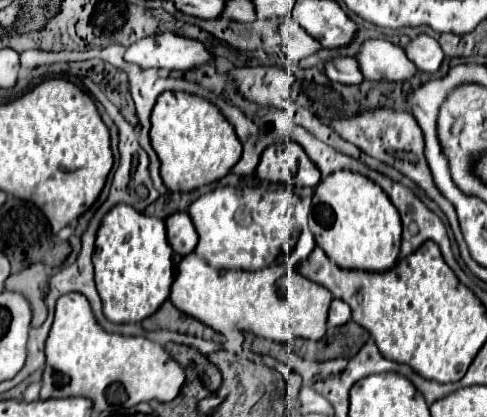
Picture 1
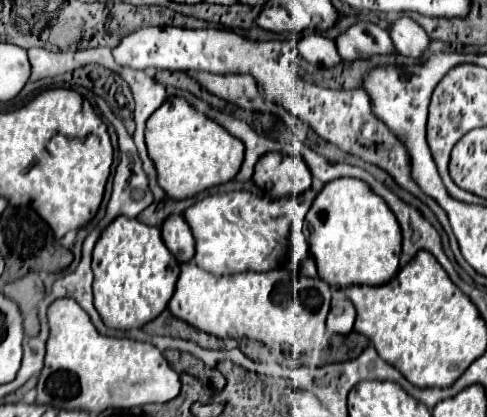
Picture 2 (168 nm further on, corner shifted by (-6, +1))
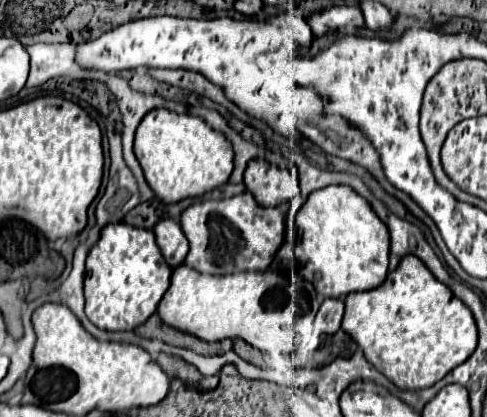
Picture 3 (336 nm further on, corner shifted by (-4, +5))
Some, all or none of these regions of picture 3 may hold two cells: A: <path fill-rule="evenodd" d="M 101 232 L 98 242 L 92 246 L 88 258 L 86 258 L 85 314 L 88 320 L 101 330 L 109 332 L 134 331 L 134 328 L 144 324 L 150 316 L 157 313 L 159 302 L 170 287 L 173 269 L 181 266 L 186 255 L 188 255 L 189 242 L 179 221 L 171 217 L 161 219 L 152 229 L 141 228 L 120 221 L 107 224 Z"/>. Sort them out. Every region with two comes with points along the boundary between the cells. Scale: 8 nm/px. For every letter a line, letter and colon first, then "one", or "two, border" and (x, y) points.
A: two, border (151, 229), (161, 256), (172, 269)

